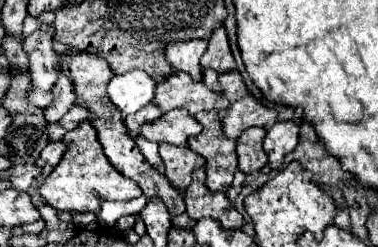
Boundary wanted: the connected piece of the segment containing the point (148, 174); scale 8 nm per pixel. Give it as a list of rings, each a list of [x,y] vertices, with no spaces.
[[[69,50],[67,54],[61,56],[59,72],[61,72],[61,74],[67,74],[67,76],[71,78],[71,82],[73,82],[73,86],[75,86],[75,96],[77,96],[75,104],[89,110],[89,122],[91,122],[91,124],[95,126],[95,130],[97,130],[97,140],[99,140],[99,144],[103,146],[103,152],[105,152],[107,160],[109,160],[121,174],[125,174],[125,176],[129,176],[131,180],[135,180],[135,182],[141,186],[141,190],[143,190],[143,194],[145,194],[147,198],[159,196],[159,198],[163,200],[163,204],[167,206],[171,218],[183,214],[183,212],[185,212],[185,204],[183,204],[181,194],[167,182],[167,178],[165,178],[163,174],[159,174],[155,168],[151,168],[151,164],[145,160],[145,156],[141,154],[141,150],[139,150],[139,146],[135,144],[135,140],[129,138],[127,128],[125,128],[125,124],[123,124],[121,112],[117,110],[117,106],[115,106],[115,104],[109,100],[109,96],[107,96],[107,80],[111,80],[111,76],[113,76],[109,64],[107,64],[103,58],[93,56],[93,54],[85,52],[85,50]]]

